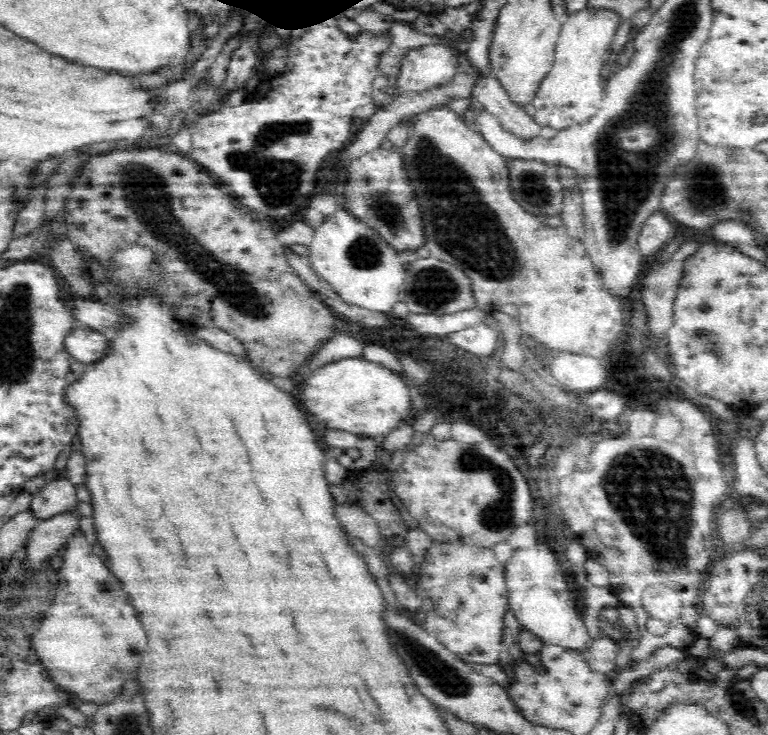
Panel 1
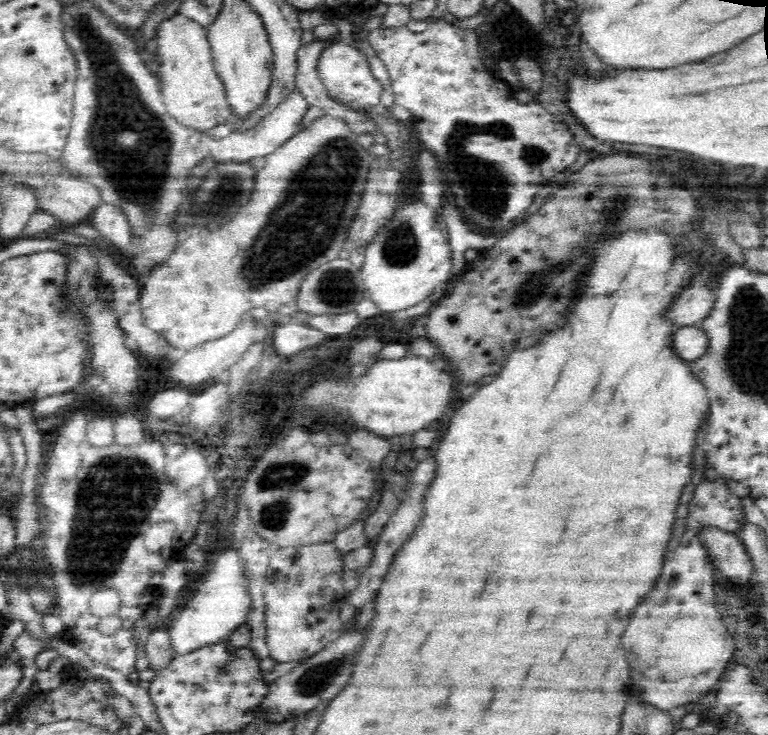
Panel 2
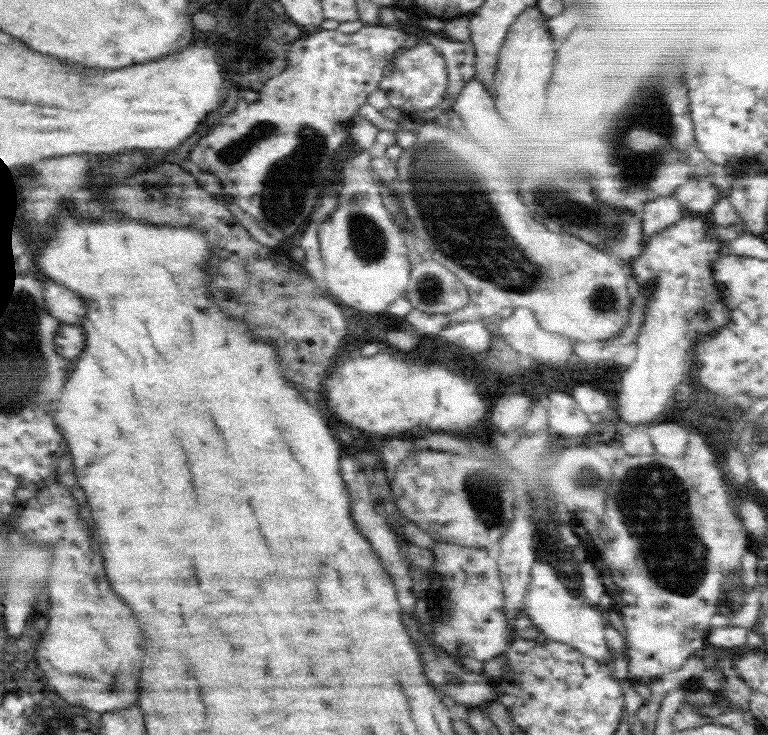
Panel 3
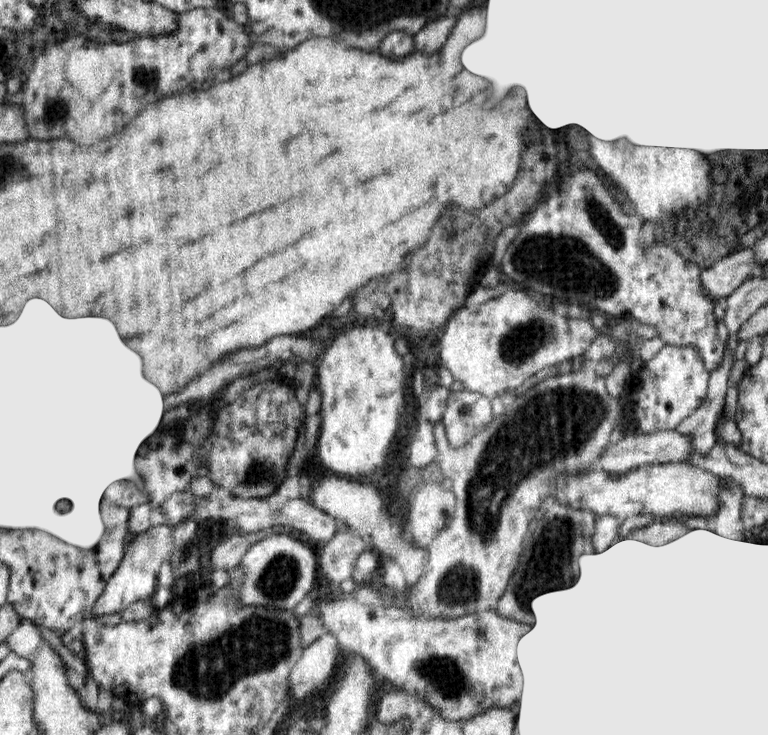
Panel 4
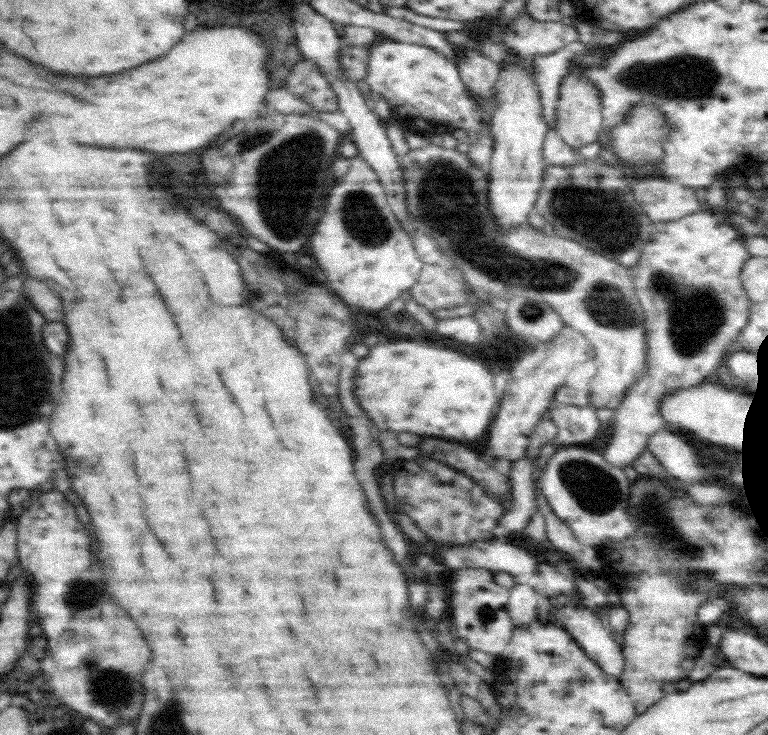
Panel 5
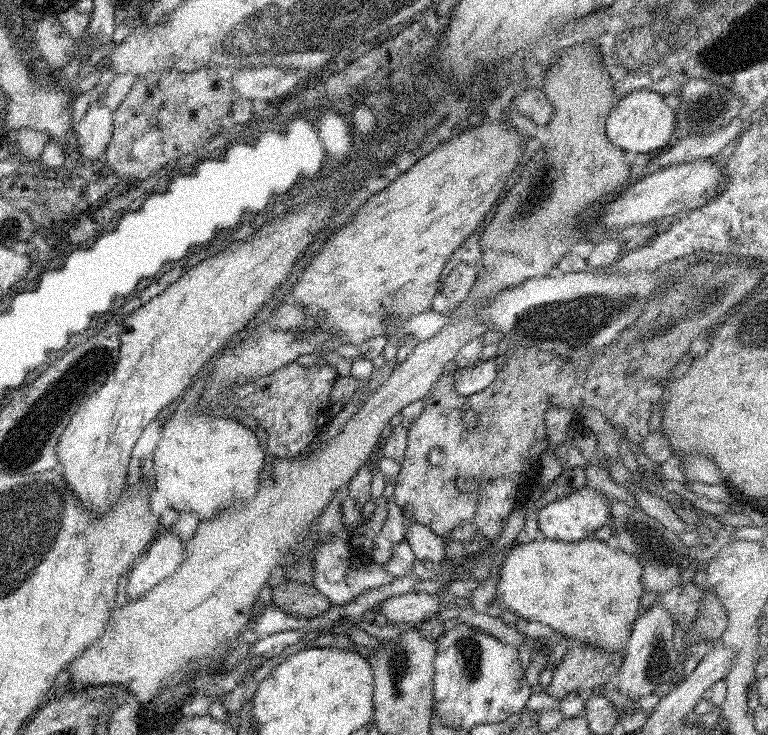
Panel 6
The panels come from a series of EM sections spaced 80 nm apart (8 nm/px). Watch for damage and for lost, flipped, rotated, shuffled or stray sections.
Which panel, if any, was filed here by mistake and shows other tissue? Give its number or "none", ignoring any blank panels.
6

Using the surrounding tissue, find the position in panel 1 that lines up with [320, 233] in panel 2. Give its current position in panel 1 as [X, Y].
[447, 233]

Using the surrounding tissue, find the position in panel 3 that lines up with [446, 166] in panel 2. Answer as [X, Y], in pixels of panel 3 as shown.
[321, 166]

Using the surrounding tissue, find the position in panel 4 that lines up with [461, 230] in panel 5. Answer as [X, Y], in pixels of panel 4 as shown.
[525, 438]

